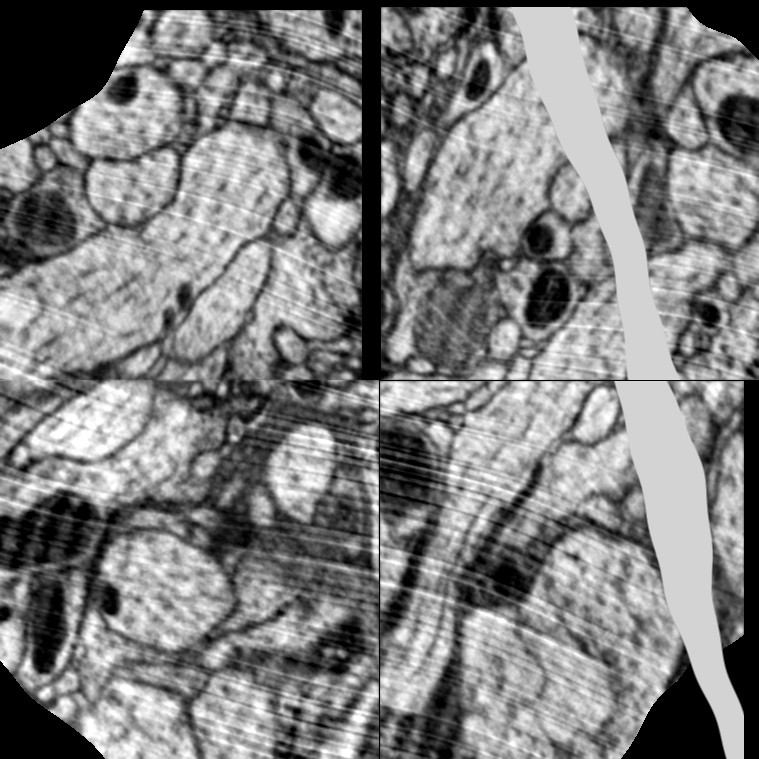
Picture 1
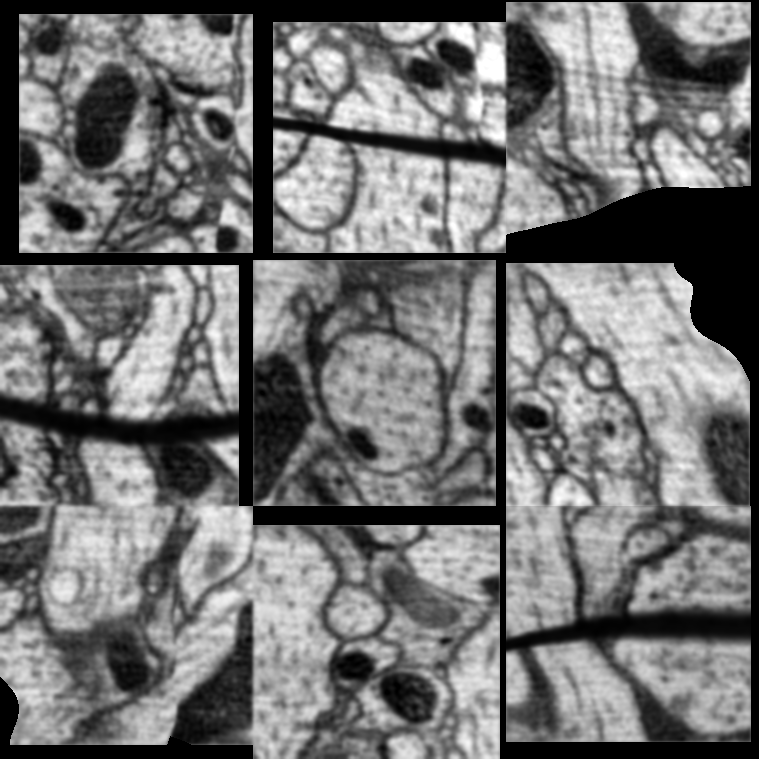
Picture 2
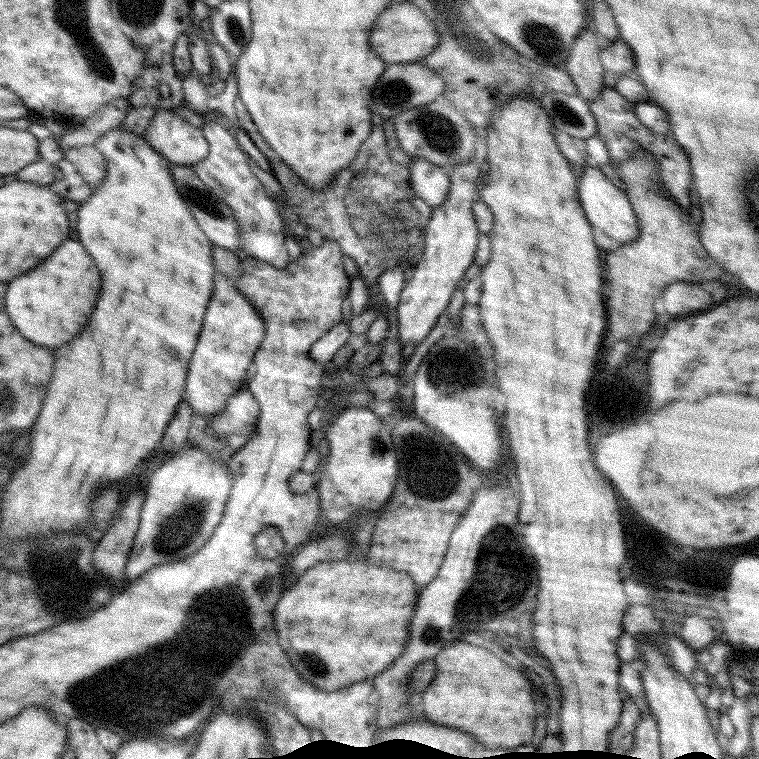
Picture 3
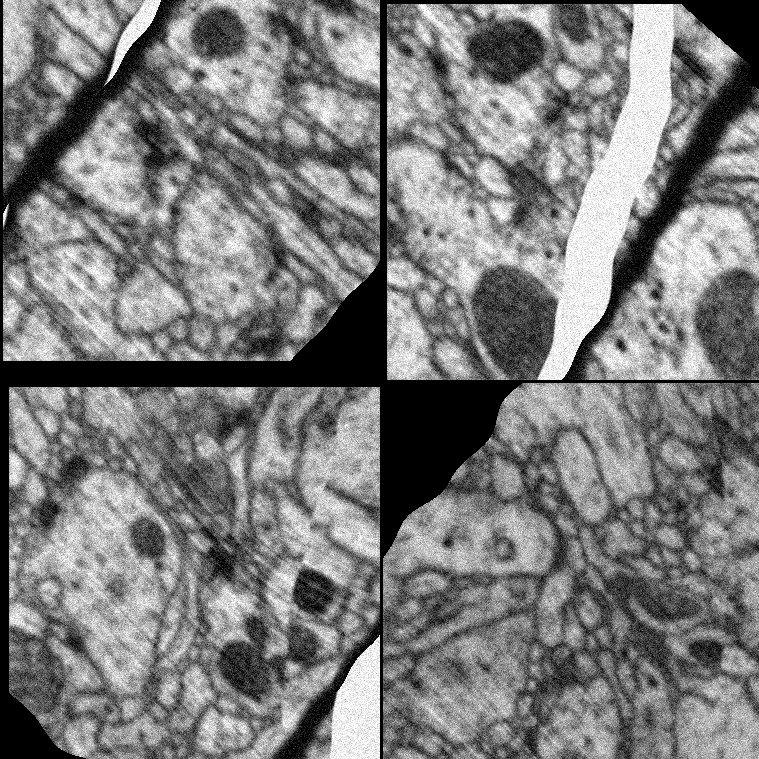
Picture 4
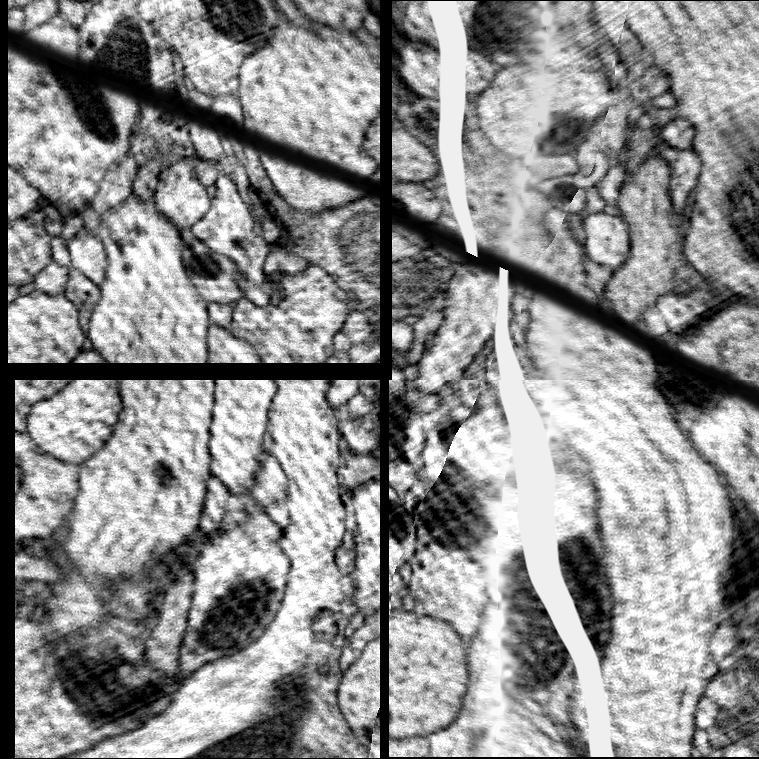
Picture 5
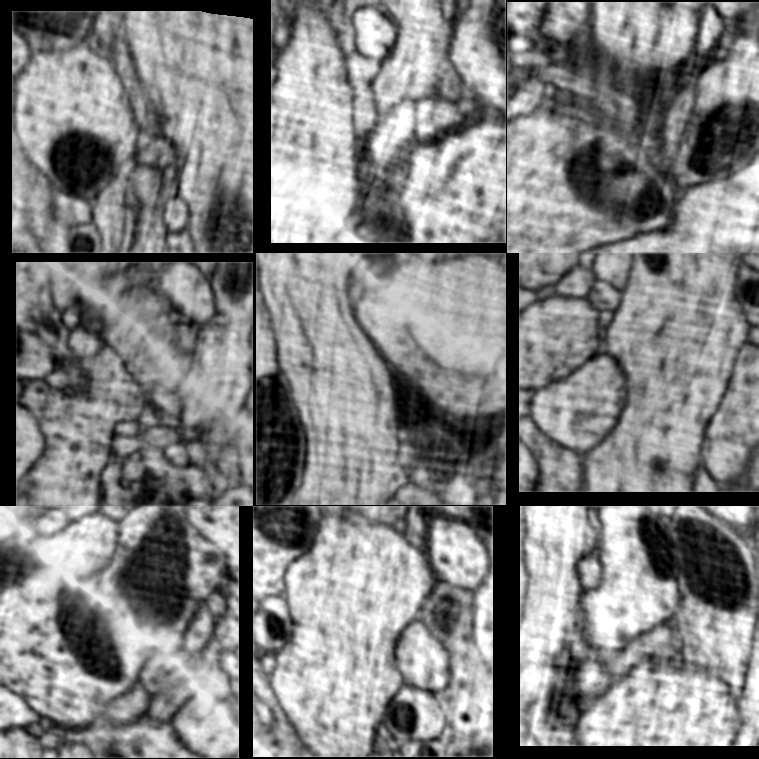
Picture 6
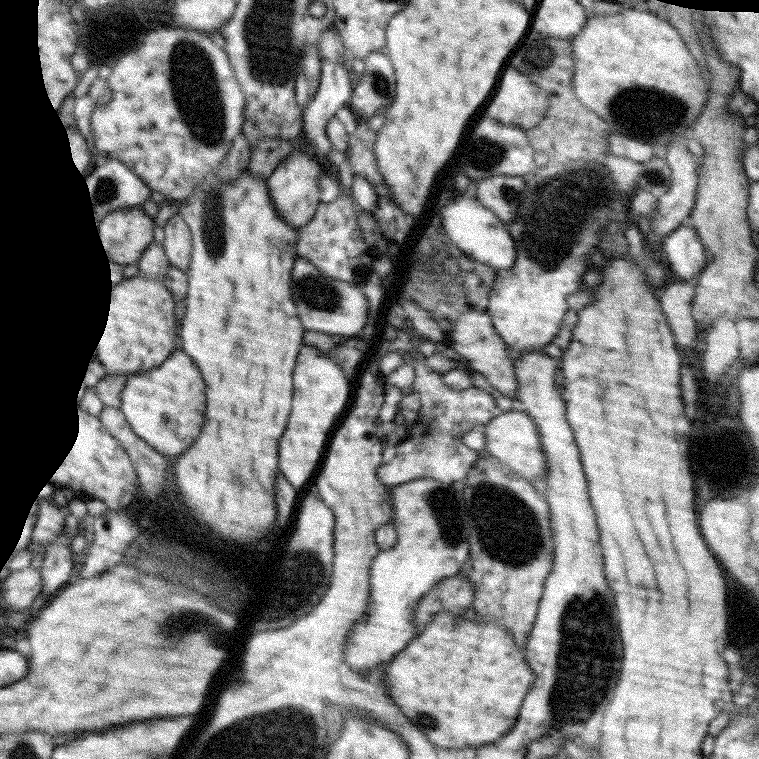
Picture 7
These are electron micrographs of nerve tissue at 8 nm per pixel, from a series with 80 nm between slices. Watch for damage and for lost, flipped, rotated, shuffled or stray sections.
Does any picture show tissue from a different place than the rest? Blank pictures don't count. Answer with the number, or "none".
4

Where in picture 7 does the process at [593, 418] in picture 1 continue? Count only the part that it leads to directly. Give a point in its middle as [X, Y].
[685, 249]

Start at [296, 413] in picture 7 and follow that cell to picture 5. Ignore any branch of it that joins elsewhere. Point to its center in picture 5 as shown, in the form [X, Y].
[246, 385]

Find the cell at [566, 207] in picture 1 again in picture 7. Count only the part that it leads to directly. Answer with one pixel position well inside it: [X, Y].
[514, 100]

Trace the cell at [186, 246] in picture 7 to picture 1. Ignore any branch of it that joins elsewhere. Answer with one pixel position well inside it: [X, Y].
[250, 105]

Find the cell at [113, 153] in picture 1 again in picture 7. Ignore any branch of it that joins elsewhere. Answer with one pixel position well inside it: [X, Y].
[136, 327]

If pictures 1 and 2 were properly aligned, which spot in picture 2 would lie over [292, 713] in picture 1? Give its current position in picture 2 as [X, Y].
[539, 149]

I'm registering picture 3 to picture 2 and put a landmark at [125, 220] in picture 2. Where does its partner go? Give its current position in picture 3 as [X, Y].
[150, 92]

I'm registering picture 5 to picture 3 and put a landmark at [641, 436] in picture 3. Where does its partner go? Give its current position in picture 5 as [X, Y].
[735, 419]

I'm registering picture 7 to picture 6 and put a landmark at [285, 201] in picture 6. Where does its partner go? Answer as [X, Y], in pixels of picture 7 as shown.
[595, 423]

